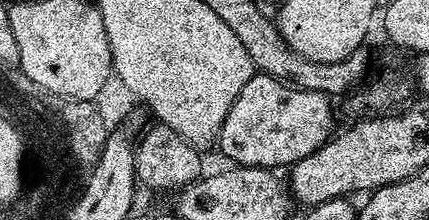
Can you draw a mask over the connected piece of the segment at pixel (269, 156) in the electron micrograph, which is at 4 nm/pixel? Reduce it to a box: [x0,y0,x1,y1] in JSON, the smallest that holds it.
[216,73,334,169]

